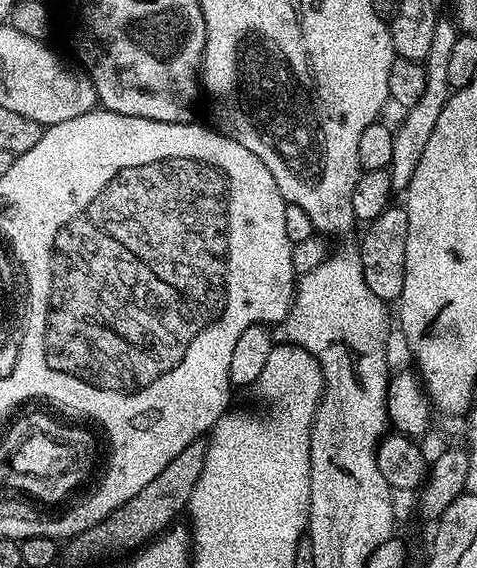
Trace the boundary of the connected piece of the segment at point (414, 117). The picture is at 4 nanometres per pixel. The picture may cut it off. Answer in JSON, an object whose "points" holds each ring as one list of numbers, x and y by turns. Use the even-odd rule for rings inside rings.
{"points":[[440,17,433,28,433,45,429,47,429,56,425,63,425,92,417,104,406,107,403,119,393,130,393,160,390,164,391,188,395,192,406,191,409,180,413,180,413,172,417,172,417,164,421,160,421,152,425,152,425,144,429,144,429,136,441,116,441,108,452,96,449,84,449,59,453,52,453,44,461,36,461,31,450,17]]}

